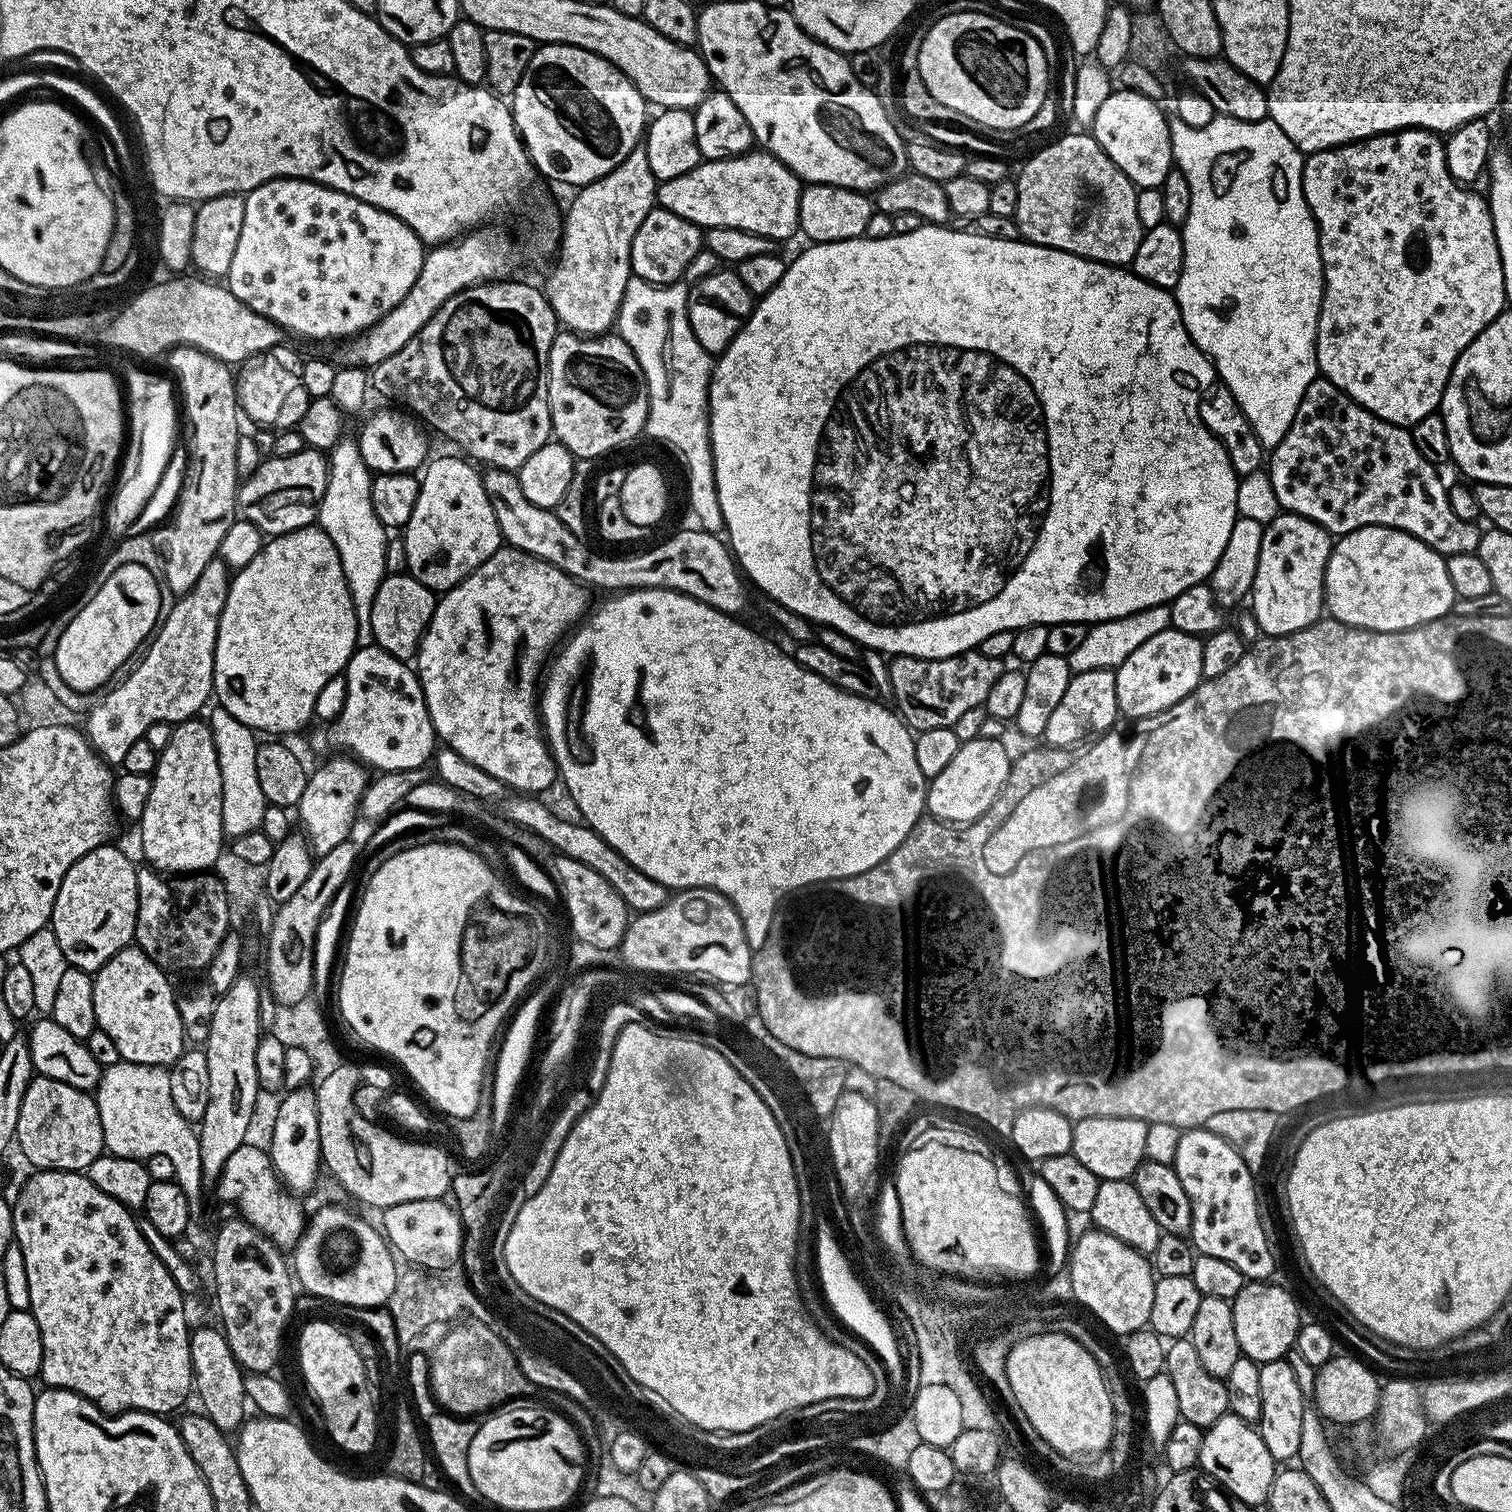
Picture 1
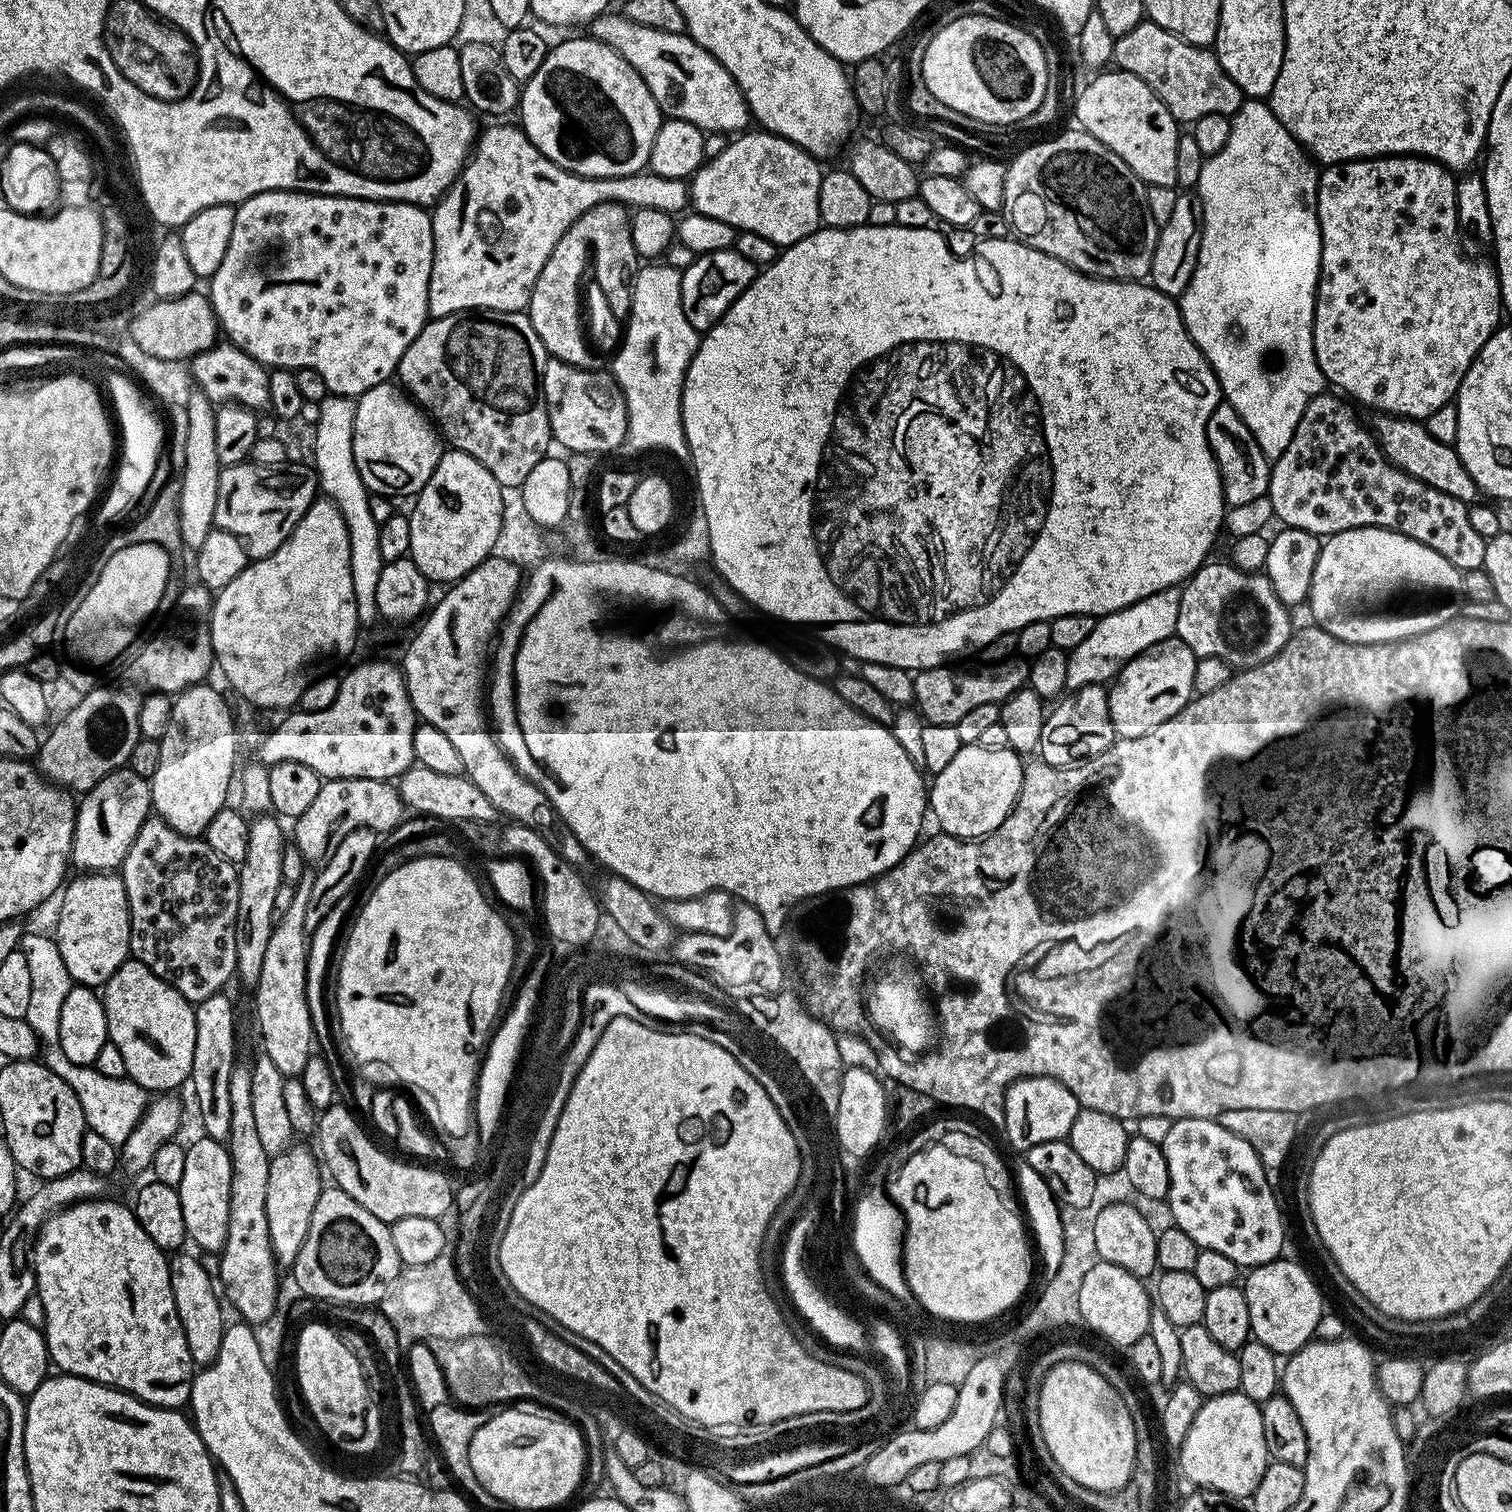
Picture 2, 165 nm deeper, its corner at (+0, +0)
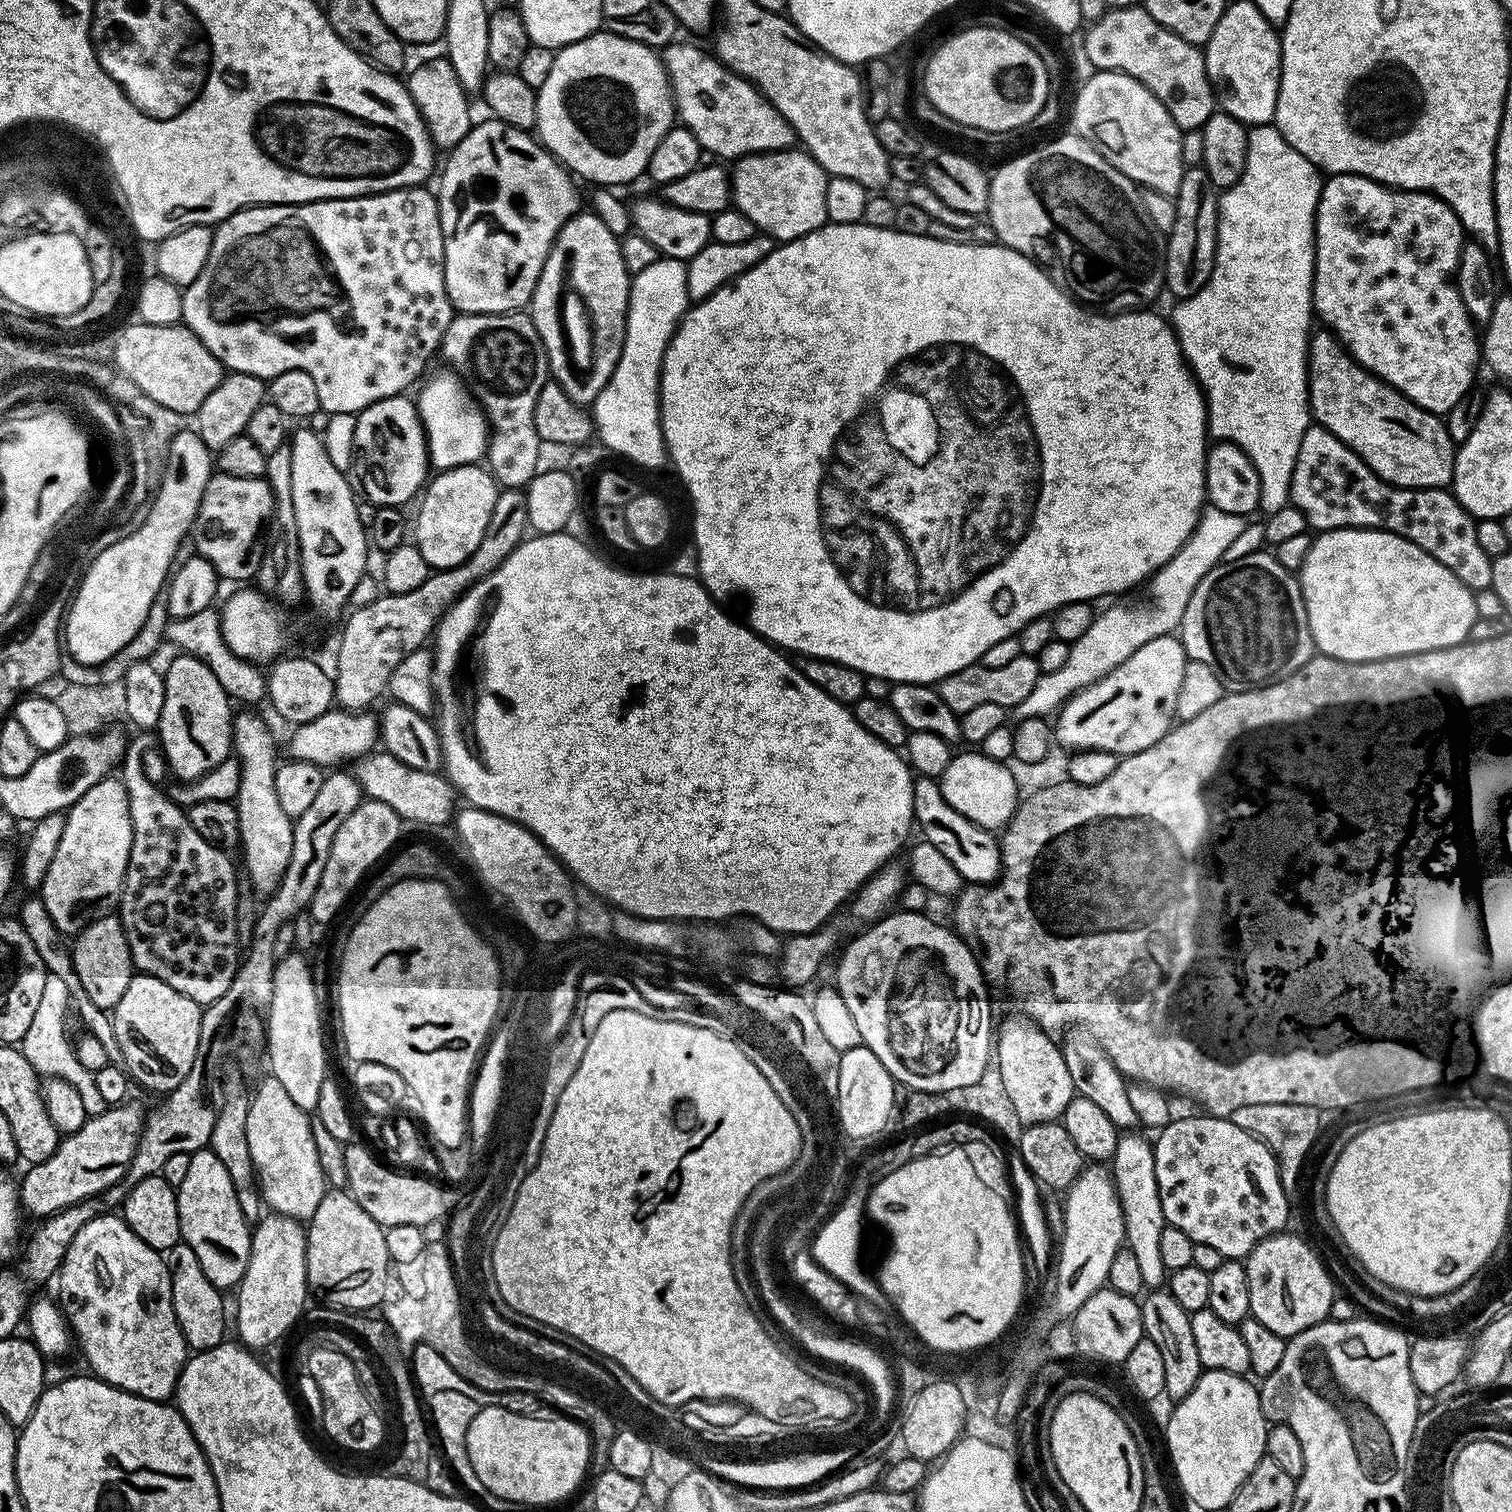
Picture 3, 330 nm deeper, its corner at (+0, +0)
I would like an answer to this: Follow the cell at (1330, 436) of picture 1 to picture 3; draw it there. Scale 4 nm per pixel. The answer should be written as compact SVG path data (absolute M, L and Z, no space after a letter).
M1310 426L1302 434L1302 446L1298 446L1298 462L1294 462L1294 474L1290 486L1291 507L1302 510L1309 529L1317 533L1332 532L1336 528L1375 528L1378 532L1392 532L1426 550L1446 570L1458 577L1473 593L1492 587L1493 557L1483 552L1478 542L1476 520L1463 508L1448 488L1395 488L1388 484L1354 450L1350 450L1330 430Z

